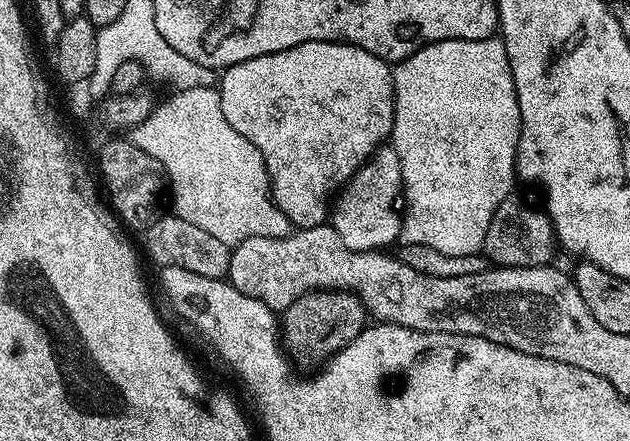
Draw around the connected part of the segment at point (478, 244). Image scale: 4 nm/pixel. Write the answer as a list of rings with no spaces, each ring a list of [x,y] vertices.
[[[494,35],[487,39],[447,39],[425,45],[393,69],[393,102],[395,103],[395,119],[393,120],[391,147],[395,155],[399,155],[401,168],[404,244],[435,247],[435,251],[443,251],[443,255],[481,253],[484,247],[484,236],[487,234],[487,227],[491,224],[496,208],[499,207],[501,201],[511,196],[514,192],[513,181],[518,180],[517,148],[521,138],[521,112],[515,95],[515,83],[507,59],[505,42],[500,36]]]

